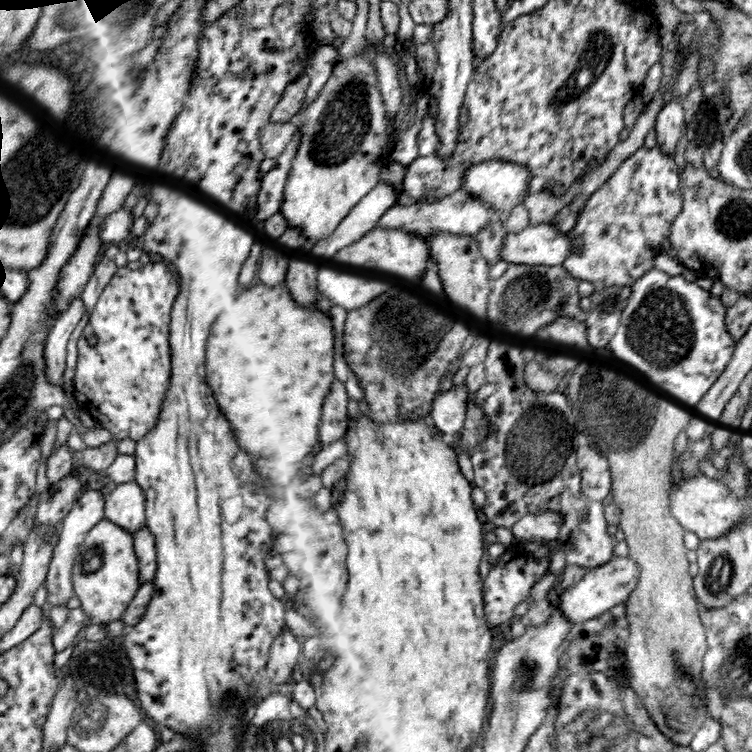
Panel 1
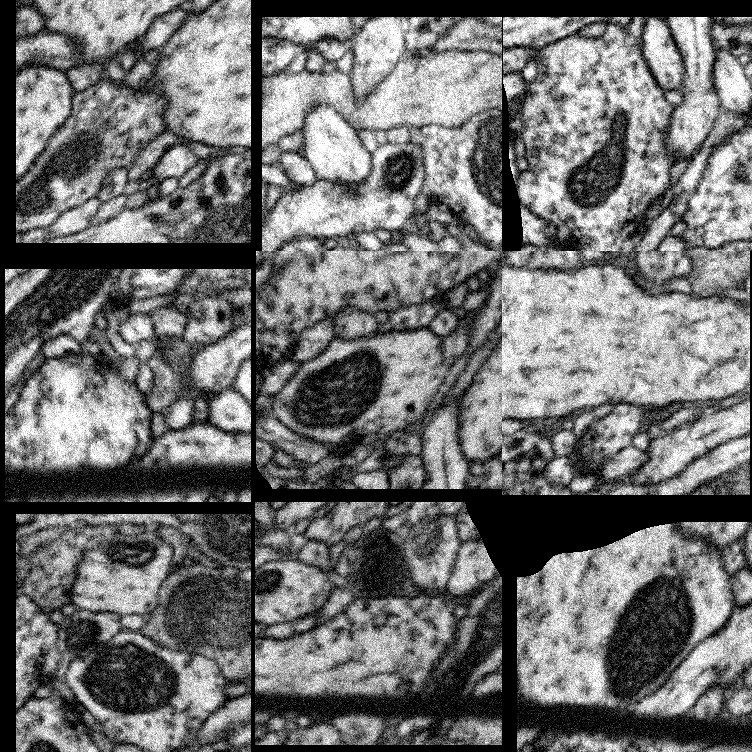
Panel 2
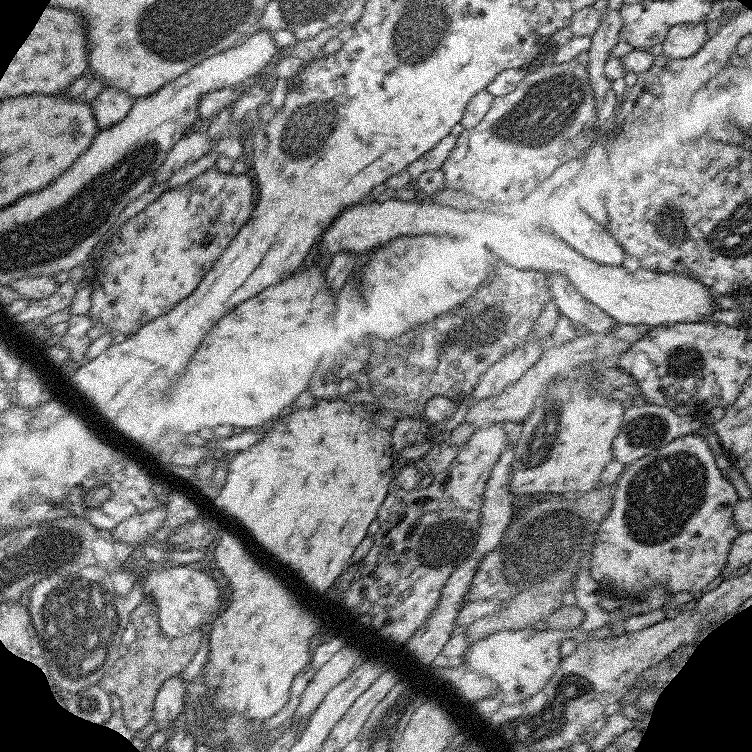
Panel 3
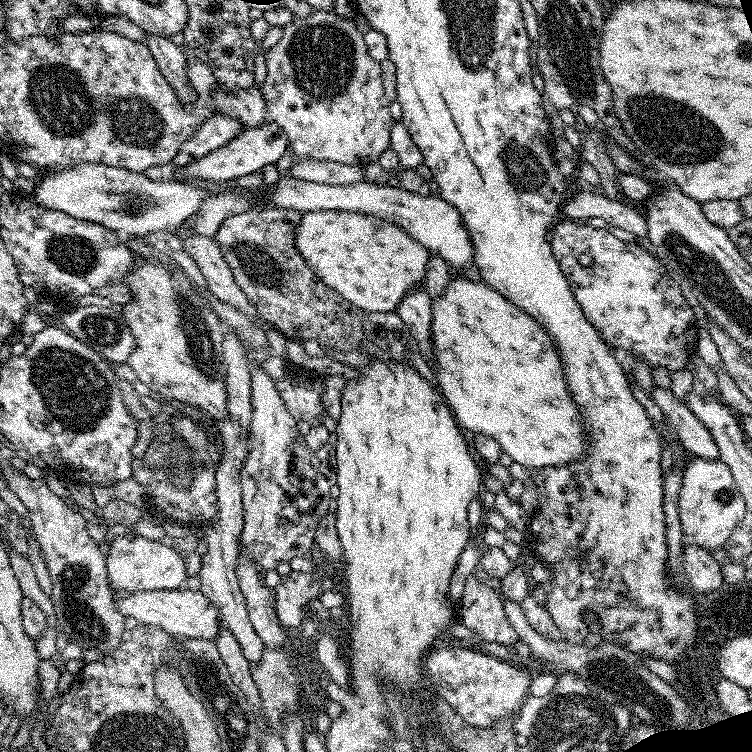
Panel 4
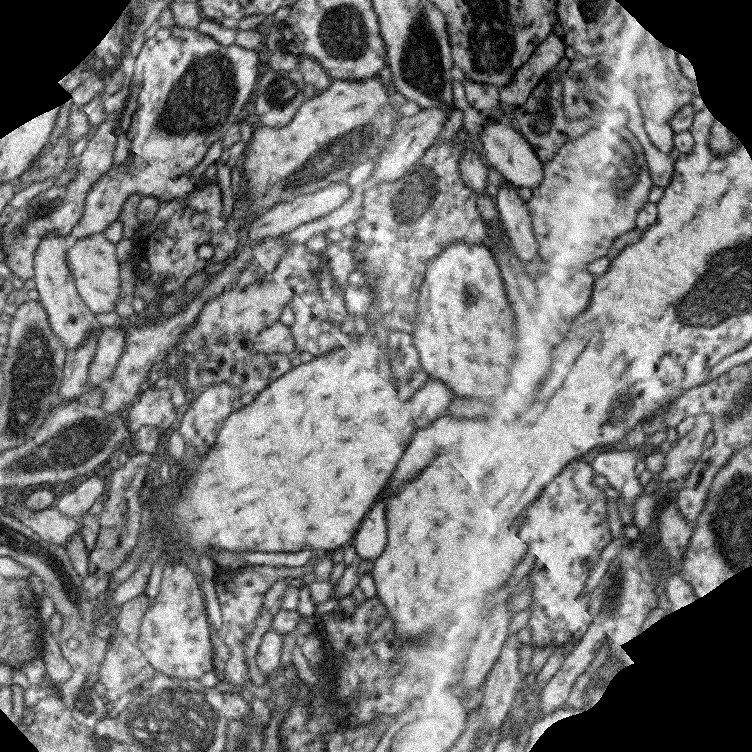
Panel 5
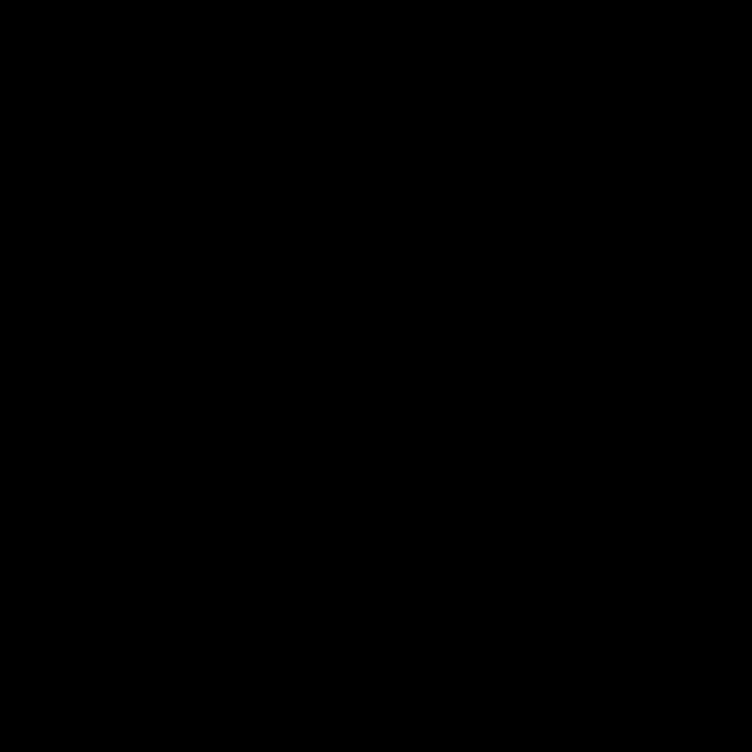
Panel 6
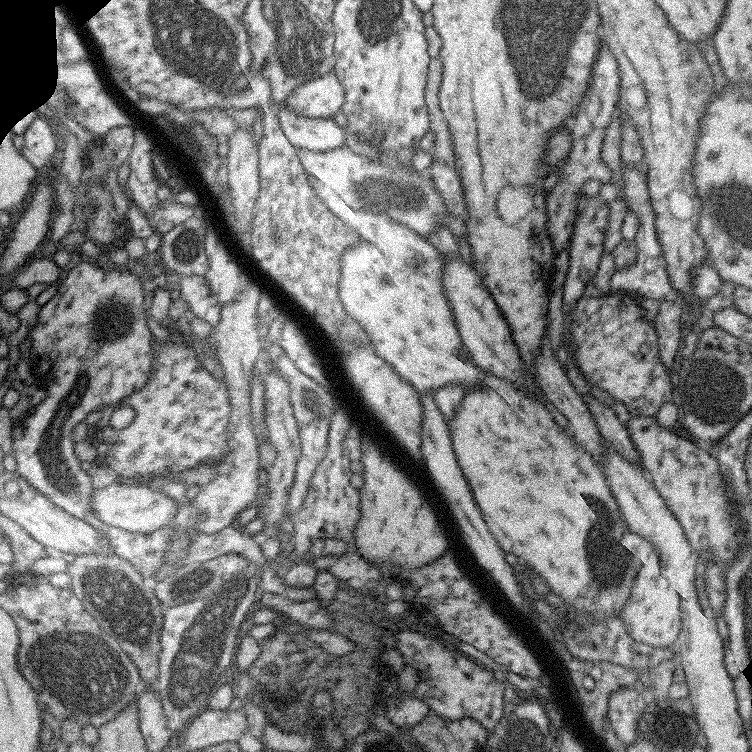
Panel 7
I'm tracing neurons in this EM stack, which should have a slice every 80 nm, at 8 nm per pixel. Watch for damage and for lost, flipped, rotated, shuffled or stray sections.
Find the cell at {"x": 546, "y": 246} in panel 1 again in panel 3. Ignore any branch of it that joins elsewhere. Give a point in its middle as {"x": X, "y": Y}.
{"x": 577, "y": 308}

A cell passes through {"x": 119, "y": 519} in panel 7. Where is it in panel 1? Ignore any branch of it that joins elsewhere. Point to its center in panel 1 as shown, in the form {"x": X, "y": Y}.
{"x": 706, "y": 509}

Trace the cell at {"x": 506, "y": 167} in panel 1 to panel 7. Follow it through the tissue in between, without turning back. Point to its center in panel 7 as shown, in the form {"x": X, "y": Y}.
{"x": 325, "y": 97}

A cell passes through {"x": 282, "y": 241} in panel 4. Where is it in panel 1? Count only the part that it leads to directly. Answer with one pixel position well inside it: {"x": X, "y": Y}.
{"x": 394, "y": 351}

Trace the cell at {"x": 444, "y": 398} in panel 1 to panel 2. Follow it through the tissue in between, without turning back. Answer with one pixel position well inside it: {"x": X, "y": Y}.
{"x": 176, "y": 160}

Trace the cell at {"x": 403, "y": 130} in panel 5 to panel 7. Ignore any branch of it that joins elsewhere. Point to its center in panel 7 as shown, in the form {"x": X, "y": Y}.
{"x": 243, "y": 160}

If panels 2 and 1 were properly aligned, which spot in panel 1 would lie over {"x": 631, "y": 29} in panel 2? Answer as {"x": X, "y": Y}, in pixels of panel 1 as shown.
{"x": 461, "y": 150}

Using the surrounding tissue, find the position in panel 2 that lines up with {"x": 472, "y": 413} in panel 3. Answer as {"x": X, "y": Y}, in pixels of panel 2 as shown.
{"x": 99, "y": 210}

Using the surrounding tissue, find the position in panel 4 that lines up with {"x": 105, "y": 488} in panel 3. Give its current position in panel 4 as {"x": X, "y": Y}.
{"x": 588, "y": 609}

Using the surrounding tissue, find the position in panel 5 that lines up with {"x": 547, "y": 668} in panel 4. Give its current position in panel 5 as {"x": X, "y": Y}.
{"x": 226, "y": 680}

